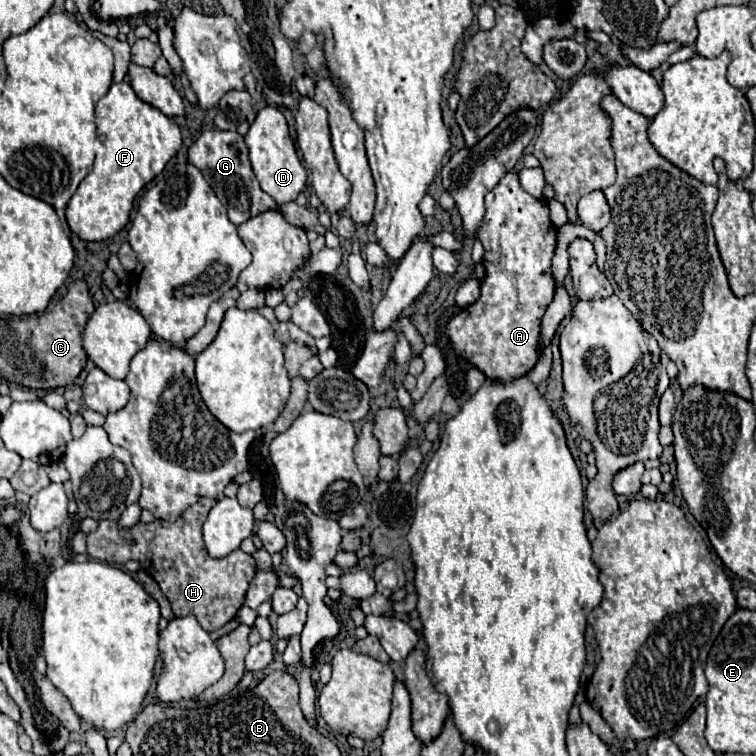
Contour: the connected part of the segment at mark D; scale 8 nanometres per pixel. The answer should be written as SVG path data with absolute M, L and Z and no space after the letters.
M274 106L262 108L256 114L256 120L252 122L244 140L246 140L246 146L250 150L250 162L252 162L254 174L260 182L260 188L264 192L268 192L276 200L276 204L296 200L296 196L306 186L306 168L302 166L302 162L296 154L296 148L294 148L294 142L290 138L284 114Z

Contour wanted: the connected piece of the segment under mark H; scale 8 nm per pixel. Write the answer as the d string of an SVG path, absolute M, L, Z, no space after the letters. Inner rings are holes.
M202 498L176 522L138 522L130 530L120 530L116 520L100 520L98 528L88 534L88 556L110 564L124 564L128 560L140 562L170 600L174 616L194 614L206 632L218 630L230 622L244 604L246 590L256 574L256 564L254 558L240 548L220 560L208 556L202 540L202 524L214 504L216 500ZM132 540L136 544L130 544Z

